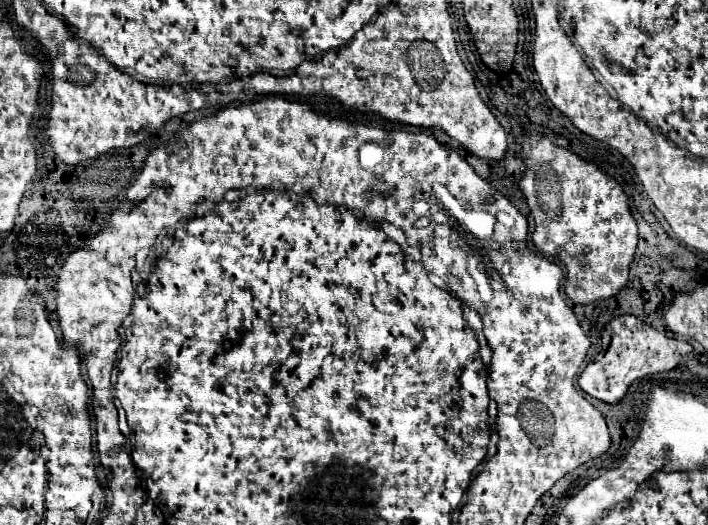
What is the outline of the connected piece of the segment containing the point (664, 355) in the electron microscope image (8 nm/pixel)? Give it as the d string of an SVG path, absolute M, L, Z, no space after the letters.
M619 316L611 322L613 338L605 352L605 356L597 362L589 362L587 368L579 376L579 386L593 398L601 402L615 404L619 402L633 380L641 376L669 372L673 370L683 356L691 352L691 344L687 340L669 338L663 332L657 332L637 316Z

